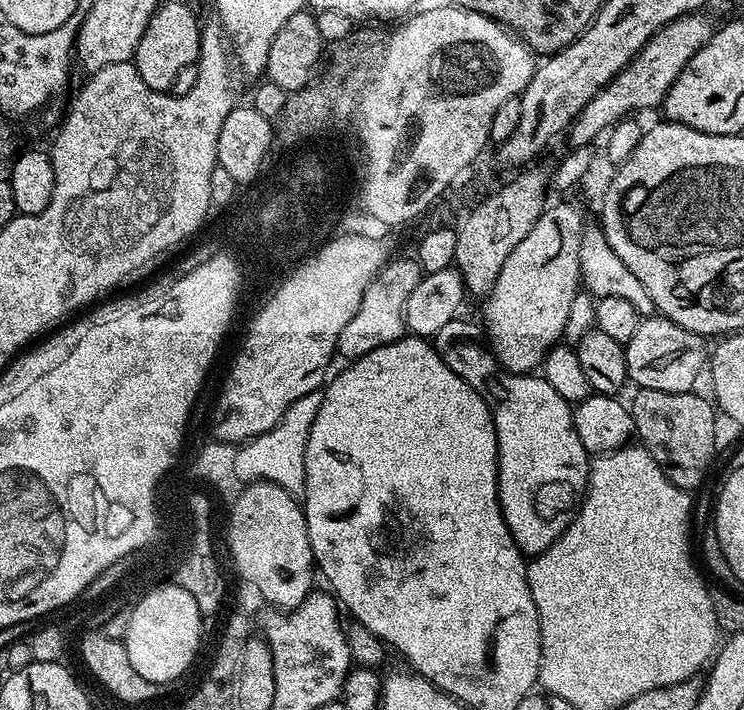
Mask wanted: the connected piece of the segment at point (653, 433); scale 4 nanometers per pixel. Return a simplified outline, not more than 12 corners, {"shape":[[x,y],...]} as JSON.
{"shape":[[636,388],[639,443],[693,490],[716,456],[717,409],[699,391]]}

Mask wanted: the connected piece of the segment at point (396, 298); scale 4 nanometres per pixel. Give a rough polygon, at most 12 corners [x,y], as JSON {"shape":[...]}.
{"shape":[[389,259],[366,286],[336,351],[345,361],[405,335],[406,301],[421,275]]}

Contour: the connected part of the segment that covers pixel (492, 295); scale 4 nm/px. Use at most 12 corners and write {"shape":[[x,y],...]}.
{"shape":[[545,207],[482,300],[490,351],[531,373],[582,288],[585,223]]}

